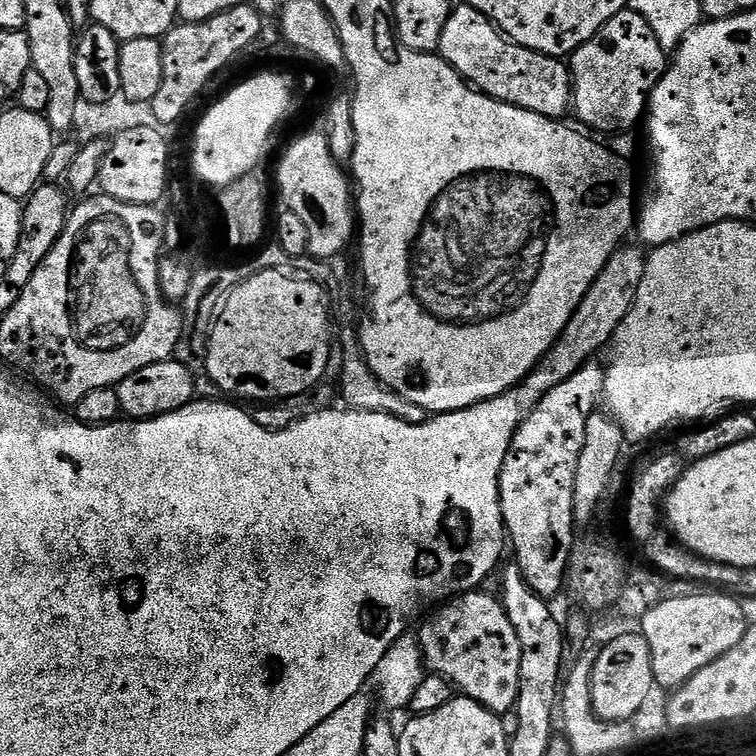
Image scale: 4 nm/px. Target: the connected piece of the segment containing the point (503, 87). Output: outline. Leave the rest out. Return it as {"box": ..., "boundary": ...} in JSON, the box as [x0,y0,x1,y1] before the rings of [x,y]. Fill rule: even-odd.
{"box":[438,2,572,121],"boundary":[[[467,2],[453,7],[442,30],[438,55],[475,91],[503,104],[513,104],[516,108],[558,121],[563,121],[564,115],[567,112],[569,115],[572,108],[569,65],[563,59],[523,48],[521,44],[509,40],[492,21]]]}

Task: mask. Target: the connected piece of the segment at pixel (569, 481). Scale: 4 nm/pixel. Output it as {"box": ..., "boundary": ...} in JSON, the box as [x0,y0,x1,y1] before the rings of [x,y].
{"box":[500,363,606,602],"boundary":[[[586,363],[582,370],[570,374],[566,382],[558,382],[558,386],[551,388],[538,402],[538,406],[530,410],[528,417],[518,426],[510,442],[510,450],[506,450],[506,462],[502,462],[500,471],[500,505],[510,552],[516,555],[513,556],[514,563],[521,570],[522,578],[530,590],[547,602],[565,587],[564,576],[568,573],[568,559],[571,558],[574,545],[574,474],[582,446],[586,442],[586,422],[590,414],[597,411],[598,401],[604,395],[606,368],[603,363],[596,363]]]}

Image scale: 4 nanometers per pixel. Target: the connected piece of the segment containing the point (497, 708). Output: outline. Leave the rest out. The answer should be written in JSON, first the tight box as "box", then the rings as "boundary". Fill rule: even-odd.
{"box":[418,592,522,714],"boundary":[[[483,592],[457,594],[441,603],[421,626],[418,641],[429,673],[446,678],[459,695],[469,696],[486,710],[503,714],[516,706],[522,649],[501,601]]]}

